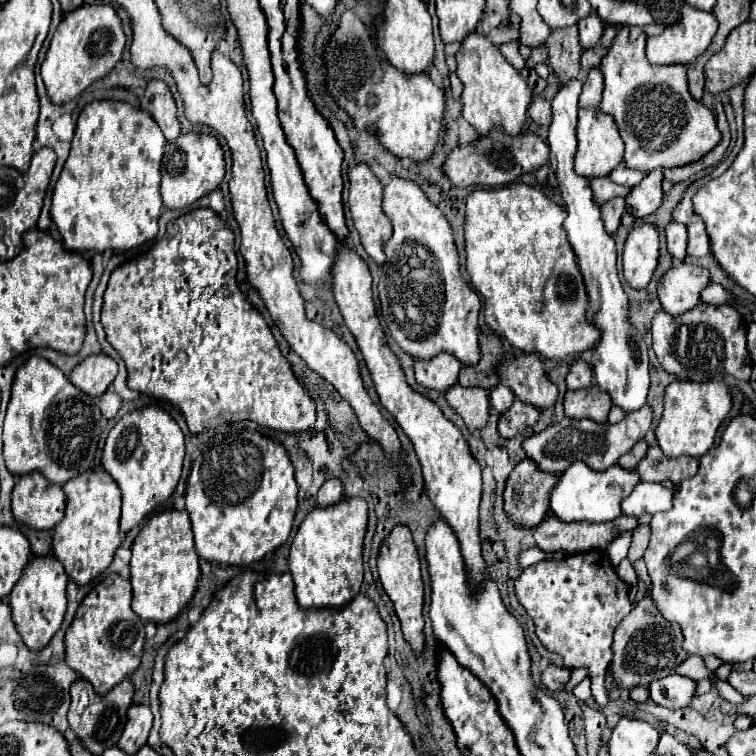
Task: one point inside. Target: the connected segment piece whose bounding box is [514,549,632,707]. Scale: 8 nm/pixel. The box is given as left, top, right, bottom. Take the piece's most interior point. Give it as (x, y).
(576, 618)

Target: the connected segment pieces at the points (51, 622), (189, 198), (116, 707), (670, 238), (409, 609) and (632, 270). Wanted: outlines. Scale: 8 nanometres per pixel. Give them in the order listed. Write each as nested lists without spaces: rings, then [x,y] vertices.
[[[34,557],[28,563],[28,567],[24,569],[20,583],[16,583],[16,587],[12,589],[12,595],[10,595],[12,619],[14,619],[16,631],[20,633],[22,641],[32,651],[42,651],[50,643],[50,639],[54,637],[54,633],[60,629],[60,625],[64,621],[64,613],[68,607],[66,581],[68,581],[66,571],[58,559]]]
[[[182,133],[176,141],[168,141],[162,157],[160,195],[166,209],[182,209],[200,197],[218,189],[224,177],[224,151],[216,137],[206,133]]]
[[[76,679],[70,687],[70,711],[68,711],[68,723],[76,737],[84,743],[84,747],[92,755],[100,755],[104,749],[112,747],[118,743],[124,723],[126,723],[126,711],[132,705],[132,695],[134,695],[134,683],[130,679],[120,681],[112,691],[106,695],[98,695],[92,685],[86,679]]]
[[[670,221],[666,225],[666,247],[668,253],[676,259],[676,261],[684,261],[686,257],[686,225]]]
[[[396,525],[384,539],[380,553],[378,553],[378,575],[382,581],[384,591],[388,593],[388,597],[394,603],[396,615],[402,623],[402,631],[404,637],[408,639],[408,643],[412,645],[412,649],[416,653],[422,651],[422,643],[424,643],[424,635],[422,635],[422,605],[424,605],[424,589],[422,589],[422,577],[420,577],[420,561],[418,561],[418,551],[414,547],[410,529],[404,525]]]
[[[652,223],[632,227],[624,245],[624,277],[634,289],[644,289],[658,265],[658,231]]]

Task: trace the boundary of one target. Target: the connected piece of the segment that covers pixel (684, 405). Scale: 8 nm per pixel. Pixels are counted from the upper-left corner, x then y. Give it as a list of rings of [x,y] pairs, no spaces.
[[[676,379],[666,387],[664,393],[664,411],[662,419],[656,427],[656,441],[664,455],[668,457],[702,457],[708,453],[708,449],[714,445],[716,431],[724,417],[728,415],[732,403],[730,403],[730,391],[724,381],[684,381]]]

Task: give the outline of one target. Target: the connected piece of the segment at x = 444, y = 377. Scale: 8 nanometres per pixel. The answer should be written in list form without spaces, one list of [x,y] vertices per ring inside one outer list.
[[[436,355],[436,359],[428,359],[428,363],[416,359],[414,371],[416,381],[426,389],[436,391],[448,391],[458,381],[458,371],[462,363],[458,359],[452,359],[452,355]]]

